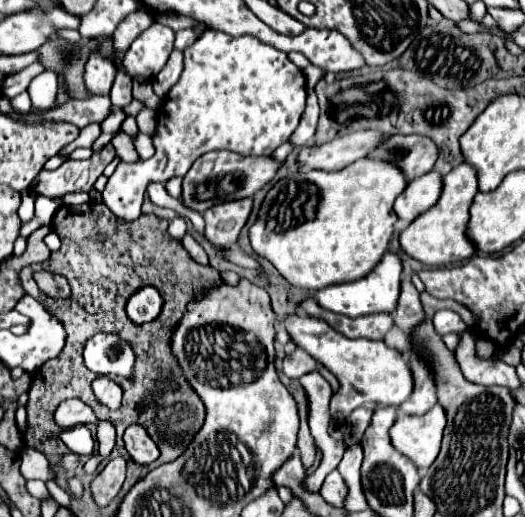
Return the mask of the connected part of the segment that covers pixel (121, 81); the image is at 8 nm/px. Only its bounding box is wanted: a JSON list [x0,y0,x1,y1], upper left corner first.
[110,71,132,107]

